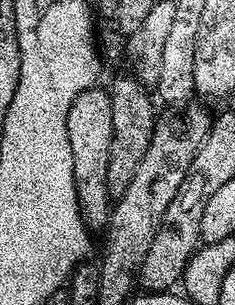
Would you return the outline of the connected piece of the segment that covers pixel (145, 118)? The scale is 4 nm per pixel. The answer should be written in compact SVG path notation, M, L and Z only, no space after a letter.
M126 74L114 82L111 87L111 162L107 162L107 186L110 197L116 198L127 190L127 182L139 170L139 162L143 162L143 154L147 154L147 146L153 140L153 128L157 125L159 113L153 109L155 100L147 93L146 85L136 76Z

